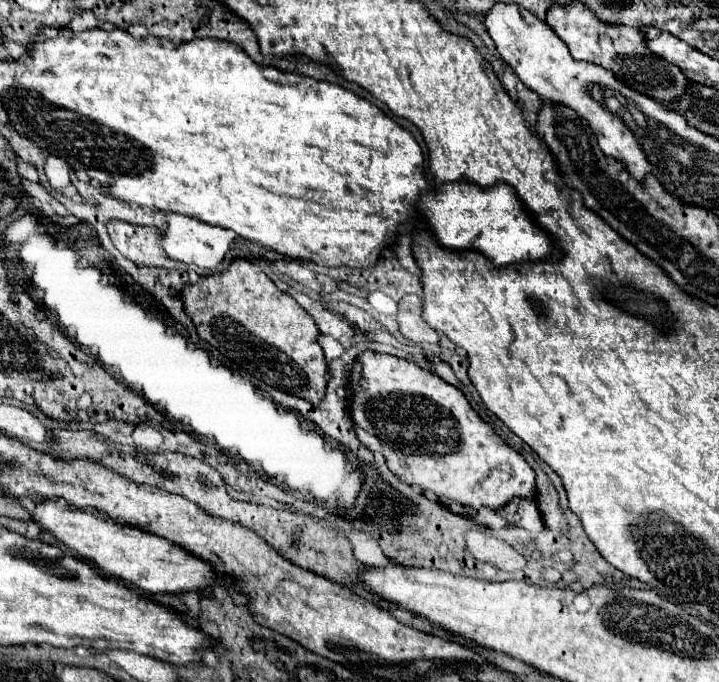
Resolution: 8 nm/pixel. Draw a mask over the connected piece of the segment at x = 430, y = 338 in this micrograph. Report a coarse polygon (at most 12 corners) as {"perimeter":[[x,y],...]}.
{"perimeter":[[422,299],[398,303],[402,335],[414,343],[438,343],[440,335],[422,319]]}

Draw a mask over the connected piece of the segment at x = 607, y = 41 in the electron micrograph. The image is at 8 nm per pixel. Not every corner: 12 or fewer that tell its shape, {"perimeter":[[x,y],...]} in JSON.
{"perimeter":[[580,1],[546,21],[574,59],[612,69],[664,103],[688,79],[640,29],[602,23]]}

